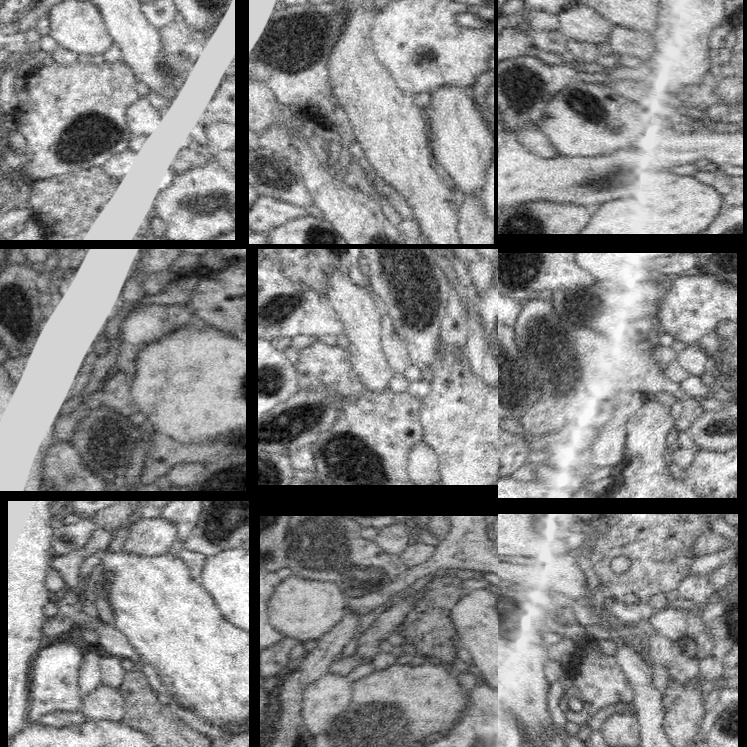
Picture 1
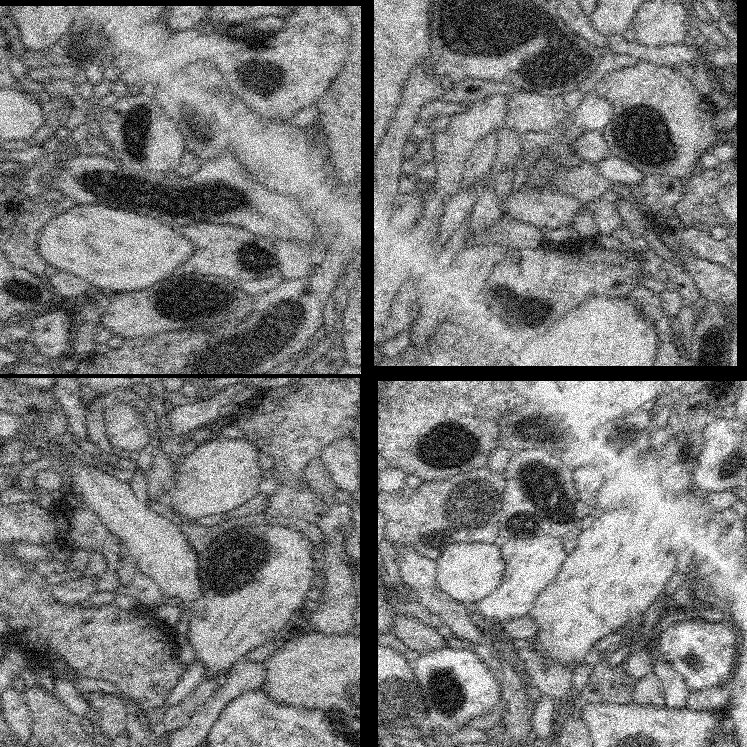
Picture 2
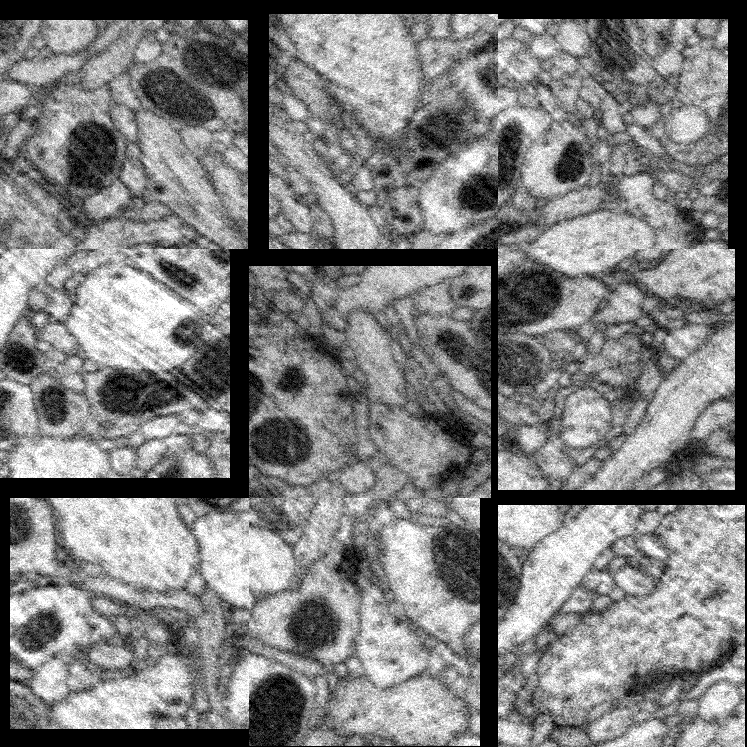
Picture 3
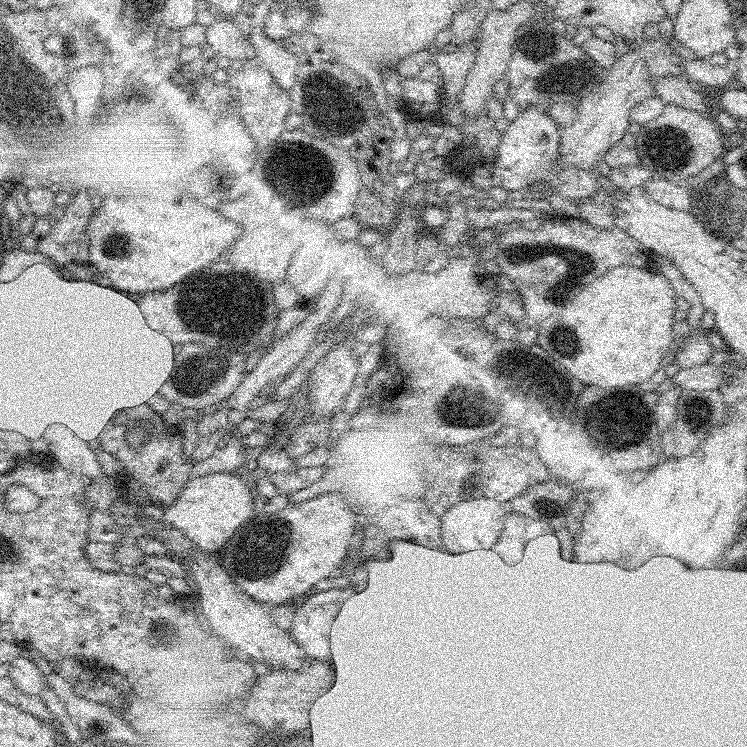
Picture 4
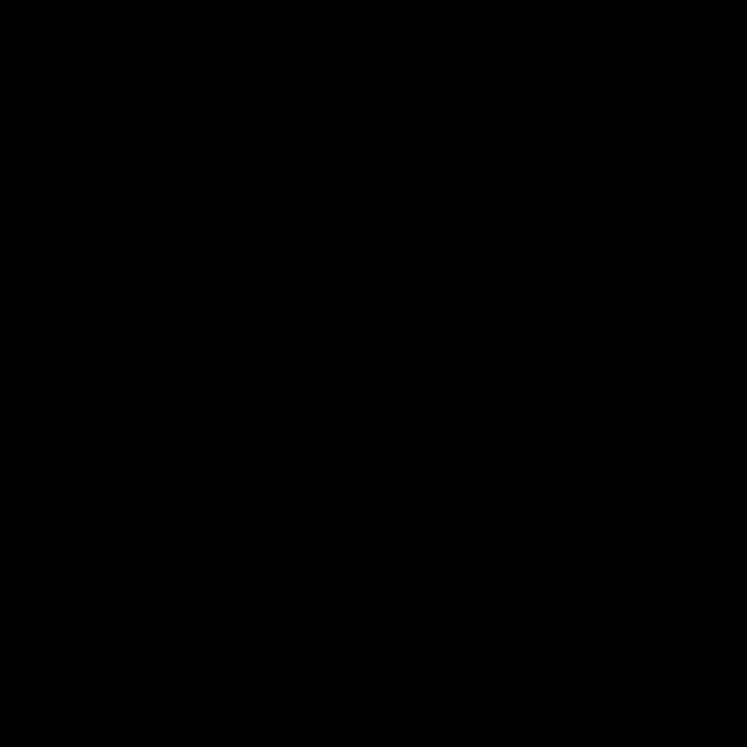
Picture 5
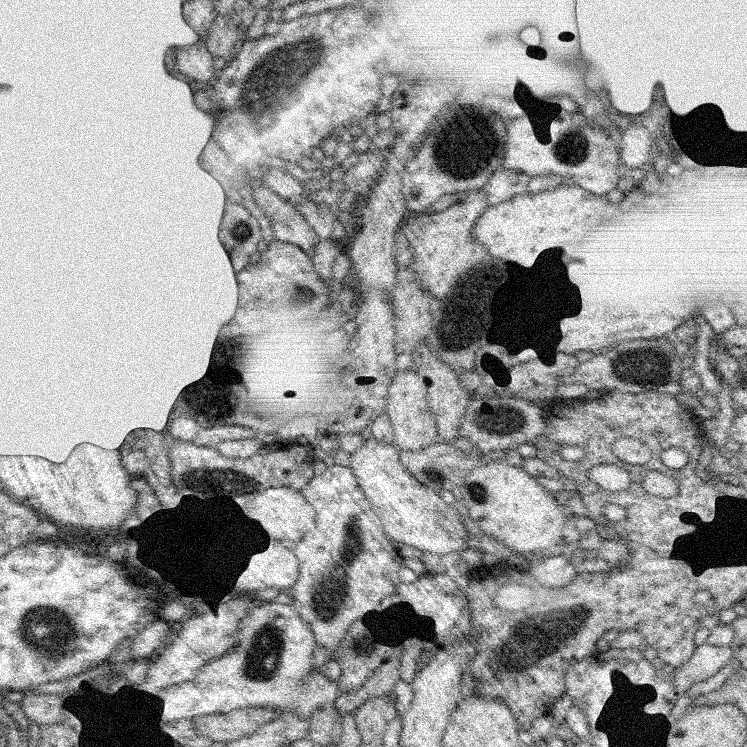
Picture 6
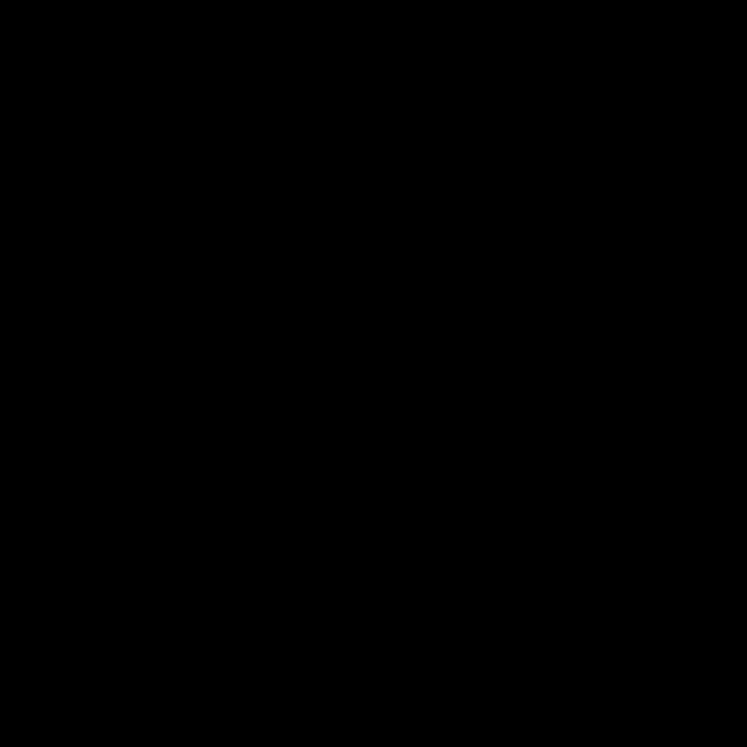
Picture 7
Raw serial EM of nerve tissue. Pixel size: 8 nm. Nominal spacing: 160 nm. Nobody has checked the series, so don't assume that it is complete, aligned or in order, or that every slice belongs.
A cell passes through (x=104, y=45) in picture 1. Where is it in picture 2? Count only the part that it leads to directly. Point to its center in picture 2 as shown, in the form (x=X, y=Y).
(x=663, y=21)

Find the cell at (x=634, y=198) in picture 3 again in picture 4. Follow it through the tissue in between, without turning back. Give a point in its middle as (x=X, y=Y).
(x=62, y=242)

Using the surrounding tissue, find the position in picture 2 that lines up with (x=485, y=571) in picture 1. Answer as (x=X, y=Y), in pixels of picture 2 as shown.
(x=268, y=525)

